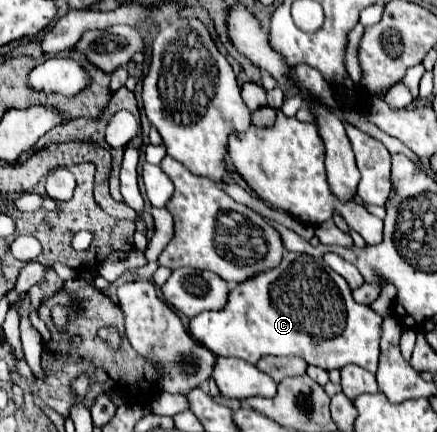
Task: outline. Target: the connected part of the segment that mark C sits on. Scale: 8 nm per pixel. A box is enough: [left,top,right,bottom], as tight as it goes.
[190,252,384,372]

